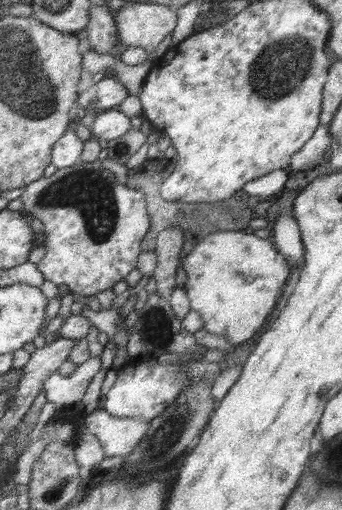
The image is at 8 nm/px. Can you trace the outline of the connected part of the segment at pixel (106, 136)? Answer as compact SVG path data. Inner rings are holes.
M114 108L98 112L92 124L91 136L105 143L107 140L124 136L130 130L132 130L131 118L118 108Z

